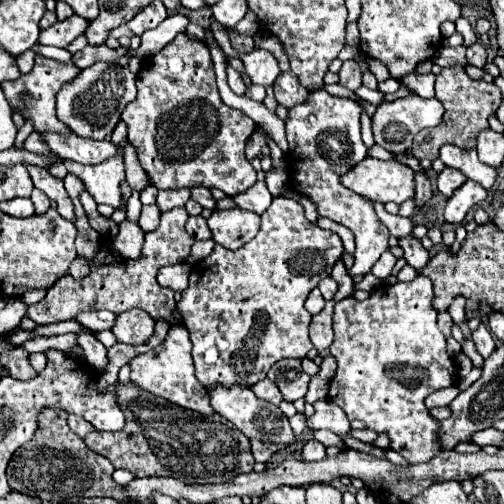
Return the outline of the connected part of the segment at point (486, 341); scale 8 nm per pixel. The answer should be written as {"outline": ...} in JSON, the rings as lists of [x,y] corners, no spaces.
{"outline":[[[484,324],[478,326],[478,330],[472,332],[472,340],[476,344],[476,350],[482,358],[486,356],[492,356],[492,350],[496,350],[496,342],[492,340],[492,334],[488,332],[488,328]]]}

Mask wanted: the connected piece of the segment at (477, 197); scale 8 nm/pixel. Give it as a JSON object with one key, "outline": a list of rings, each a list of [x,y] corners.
{"outline":[[[468,180],[464,186],[460,186],[460,188],[448,198],[446,210],[444,210],[446,222],[464,224],[468,210],[476,208],[484,198],[486,198],[486,190],[484,190],[480,184]]]}

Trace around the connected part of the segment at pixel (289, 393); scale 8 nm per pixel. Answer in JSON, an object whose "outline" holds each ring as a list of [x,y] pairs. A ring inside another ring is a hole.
{"outline":[[[284,358],[276,362],[270,368],[268,378],[280,388],[284,400],[288,402],[296,402],[298,398],[304,398],[310,382],[310,376],[302,370],[300,360],[292,360],[292,358]]]}

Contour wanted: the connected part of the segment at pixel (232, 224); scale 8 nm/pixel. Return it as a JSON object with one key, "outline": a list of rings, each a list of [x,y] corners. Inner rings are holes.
{"outline":[[[242,208],[214,210],[208,218],[208,228],[212,230],[212,240],[216,244],[238,250],[258,234],[260,216]]]}

